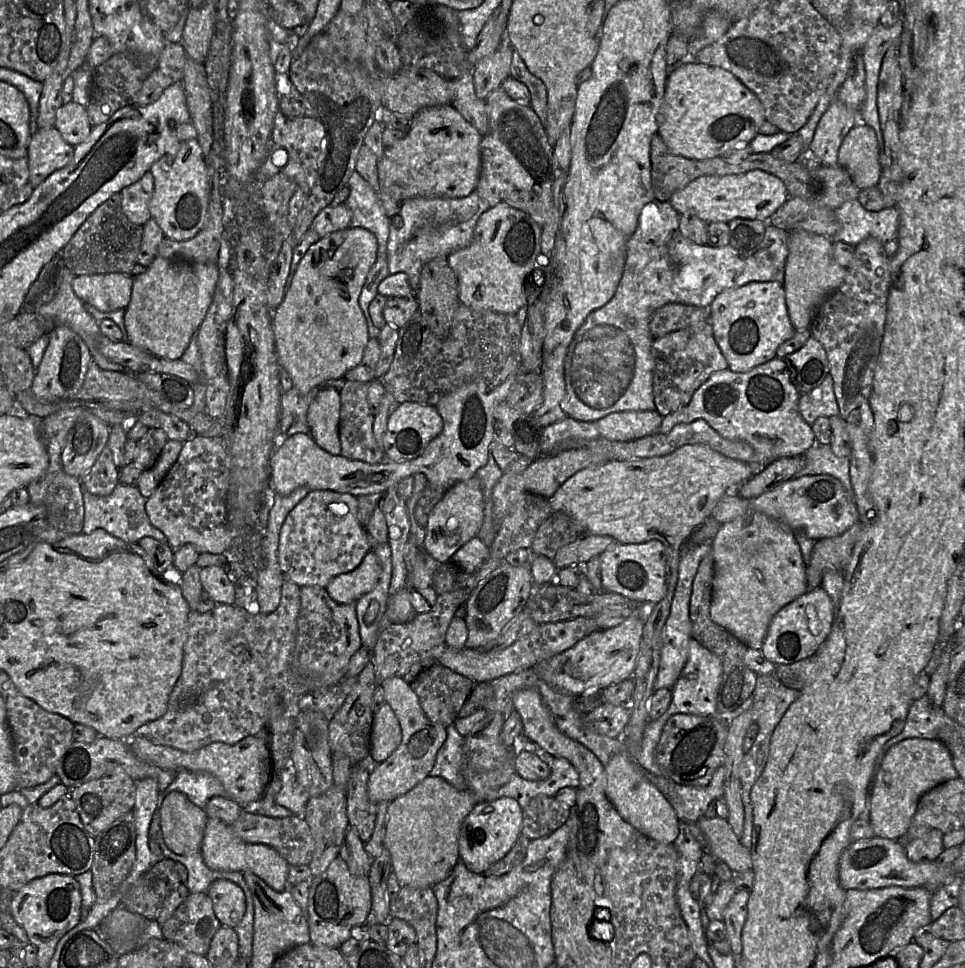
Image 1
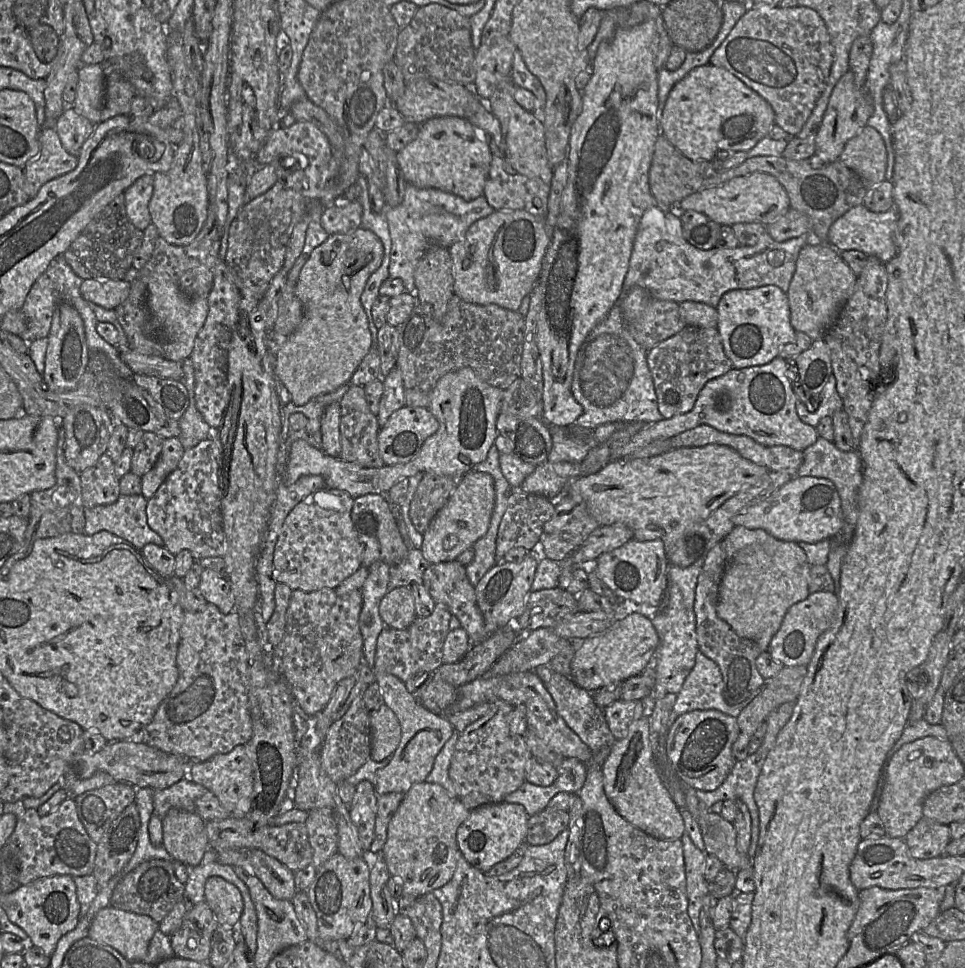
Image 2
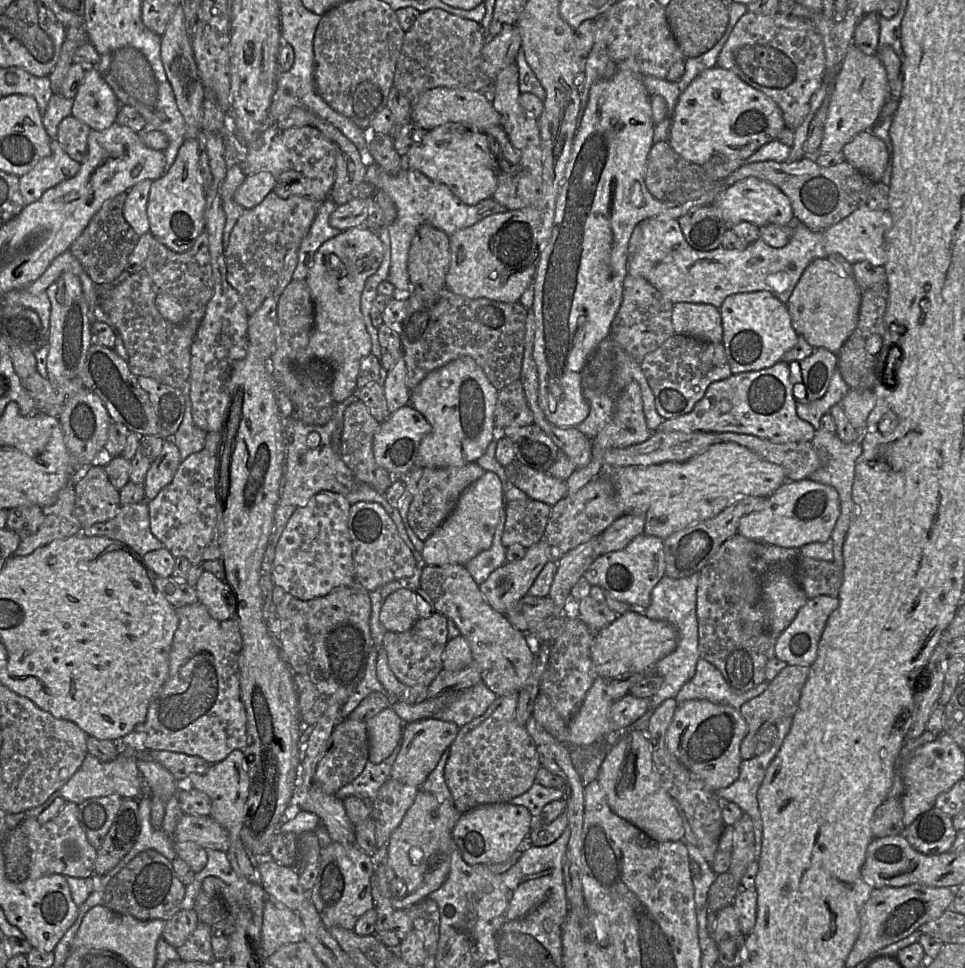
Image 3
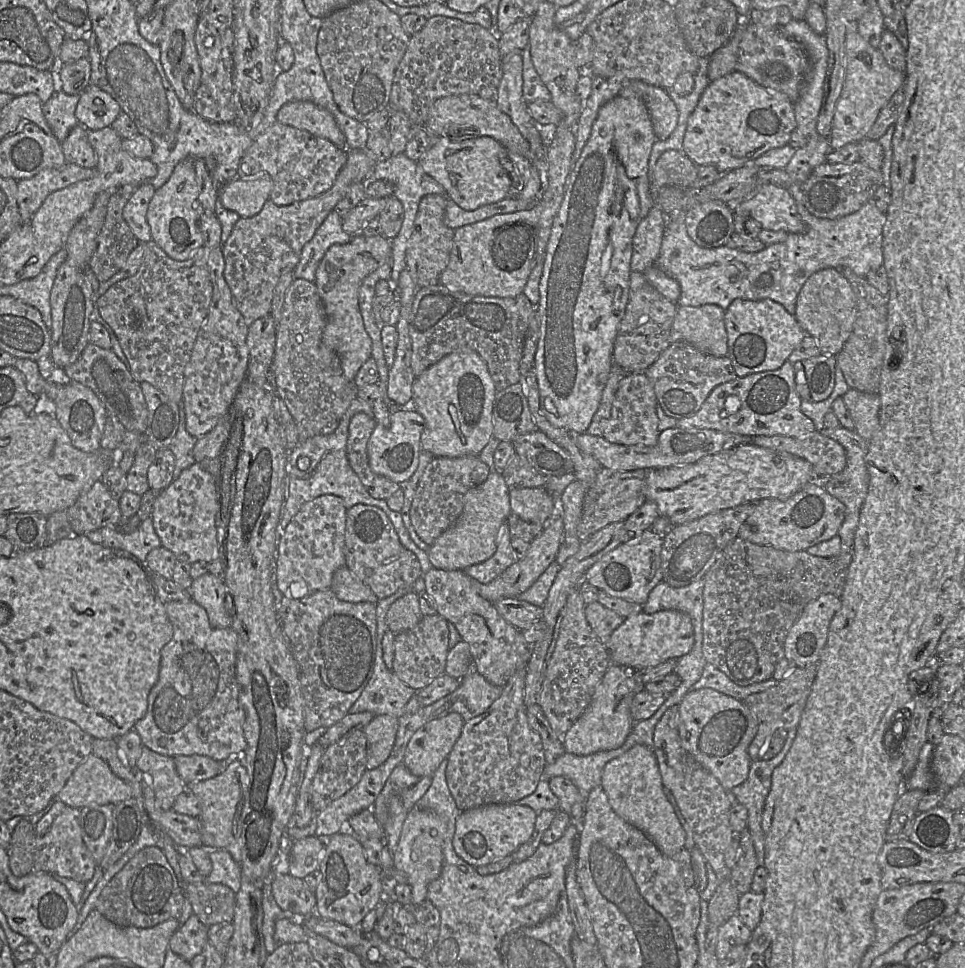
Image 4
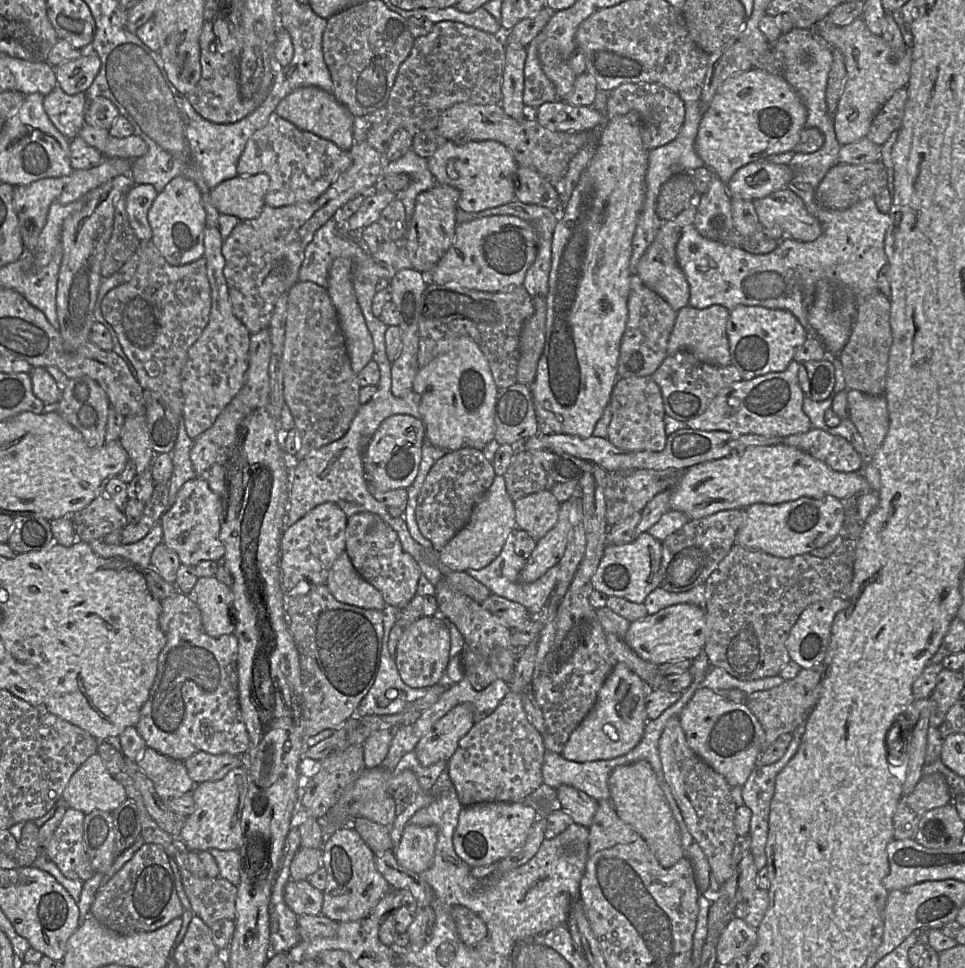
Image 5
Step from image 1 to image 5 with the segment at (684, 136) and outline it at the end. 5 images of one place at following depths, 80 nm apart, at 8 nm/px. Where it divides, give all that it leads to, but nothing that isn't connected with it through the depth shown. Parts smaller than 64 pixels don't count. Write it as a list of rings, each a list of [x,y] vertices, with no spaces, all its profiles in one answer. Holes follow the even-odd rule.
[[[759,69],[743,71],[726,79],[717,89],[702,113],[694,148],[704,165],[727,185],[742,166],[794,150],[806,117],[801,98],[781,74]]]

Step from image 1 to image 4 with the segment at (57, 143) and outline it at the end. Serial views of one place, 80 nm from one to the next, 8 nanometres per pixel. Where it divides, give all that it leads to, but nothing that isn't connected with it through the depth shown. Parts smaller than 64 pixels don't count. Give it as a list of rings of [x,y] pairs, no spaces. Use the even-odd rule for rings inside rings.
[[[66,162],[59,168],[46,168],[31,178],[18,180],[16,197],[21,224],[31,221],[50,193],[89,179],[94,174],[94,168]]]

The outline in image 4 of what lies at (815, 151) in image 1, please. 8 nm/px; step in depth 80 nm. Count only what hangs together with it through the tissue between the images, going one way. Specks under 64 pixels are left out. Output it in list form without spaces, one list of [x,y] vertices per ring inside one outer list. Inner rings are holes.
[[[854,26],[846,33],[845,54],[845,76],[828,137],[831,150],[866,138],[880,111],[906,80],[905,73],[889,66],[879,48],[871,46]]]

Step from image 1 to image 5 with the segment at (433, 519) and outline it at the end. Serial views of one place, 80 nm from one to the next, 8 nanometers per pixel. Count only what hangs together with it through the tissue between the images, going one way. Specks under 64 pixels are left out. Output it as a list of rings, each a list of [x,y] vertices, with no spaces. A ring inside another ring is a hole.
[[[496,475],[488,491],[476,504],[468,524],[440,551],[440,562],[454,571],[479,570],[489,565],[501,552],[507,537],[517,528],[514,501],[506,489],[505,478]]]

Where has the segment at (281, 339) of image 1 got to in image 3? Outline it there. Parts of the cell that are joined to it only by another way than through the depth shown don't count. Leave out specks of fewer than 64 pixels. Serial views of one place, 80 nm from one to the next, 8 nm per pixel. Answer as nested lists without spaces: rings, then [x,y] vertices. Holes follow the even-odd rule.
[[[365,226],[342,231],[324,242],[314,255],[305,280],[314,303],[315,321],[308,349],[331,369],[331,396],[335,403],[354,394],[361,362],[371,353],[371,337],[361,312],[365,282],[383,260],[384,247],[377,233]]]

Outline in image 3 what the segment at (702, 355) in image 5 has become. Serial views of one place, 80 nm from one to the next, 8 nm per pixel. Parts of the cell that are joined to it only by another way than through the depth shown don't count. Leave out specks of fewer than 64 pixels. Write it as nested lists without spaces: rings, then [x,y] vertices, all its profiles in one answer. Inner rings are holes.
[[[677,303],[674,305],[672,322],[675,334],[712,343],[723,343],[721,313],[711,304]]]

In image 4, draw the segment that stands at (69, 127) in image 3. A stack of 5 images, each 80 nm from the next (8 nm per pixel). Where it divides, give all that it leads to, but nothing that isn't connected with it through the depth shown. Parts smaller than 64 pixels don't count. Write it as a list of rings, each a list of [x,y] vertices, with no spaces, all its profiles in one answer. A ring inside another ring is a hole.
[[[76,125],[61,142],[65,161],[85,168],[96,168],[98,157],[88,139],[88,130]]]

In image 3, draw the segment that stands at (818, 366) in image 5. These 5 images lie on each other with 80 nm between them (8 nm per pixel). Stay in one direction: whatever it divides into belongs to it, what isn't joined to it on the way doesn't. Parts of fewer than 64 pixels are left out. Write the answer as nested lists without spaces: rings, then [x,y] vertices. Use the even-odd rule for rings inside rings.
[[[817,348],[807,358],[800,361],[802,382],[806,387],[808,403],[821,399],[837,369],[837,354],[825,348]]]

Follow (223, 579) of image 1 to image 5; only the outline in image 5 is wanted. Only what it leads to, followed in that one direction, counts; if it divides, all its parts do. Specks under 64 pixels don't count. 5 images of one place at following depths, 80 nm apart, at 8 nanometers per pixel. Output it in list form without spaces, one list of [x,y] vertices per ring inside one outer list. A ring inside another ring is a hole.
[[[214,576],[200,577],[193,588],[191,597],[200,609],[206,634],[218,638],[235,632],[237,617],[233,611],[231,588]]]

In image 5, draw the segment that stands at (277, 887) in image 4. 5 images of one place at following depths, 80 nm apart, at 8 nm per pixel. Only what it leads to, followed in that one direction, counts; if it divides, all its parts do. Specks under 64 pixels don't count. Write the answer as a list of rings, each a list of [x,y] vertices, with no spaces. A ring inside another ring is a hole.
[[[290,880],[285,885],[284,900],[297,915],[321,914],[323,892],[313,887],[308,880]]]

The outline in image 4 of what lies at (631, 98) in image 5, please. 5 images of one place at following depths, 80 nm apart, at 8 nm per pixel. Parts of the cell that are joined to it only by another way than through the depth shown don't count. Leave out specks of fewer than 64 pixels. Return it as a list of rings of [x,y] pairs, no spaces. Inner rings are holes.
[[[629,80],[618,95],[638,96],[643,100],[657,139],[667,139],[675,130],[679,113],[666,89],[643,81]]]

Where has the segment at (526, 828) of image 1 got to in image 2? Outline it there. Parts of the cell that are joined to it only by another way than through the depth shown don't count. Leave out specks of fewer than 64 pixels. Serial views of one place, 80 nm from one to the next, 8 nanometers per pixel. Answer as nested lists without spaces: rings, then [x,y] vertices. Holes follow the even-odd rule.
[[[545,808],[529,816],[525,842],[528,845],[544,845],[554,840],[569,824],[569,813]]]

